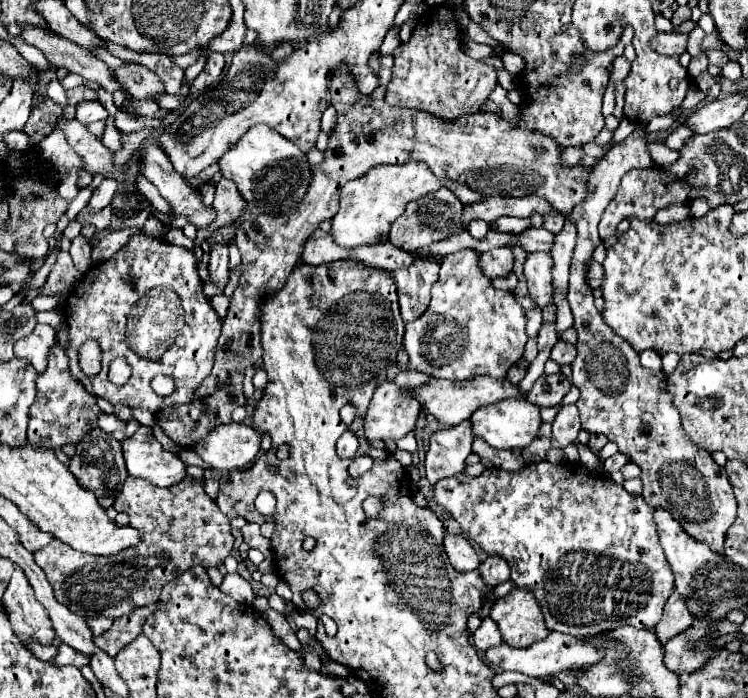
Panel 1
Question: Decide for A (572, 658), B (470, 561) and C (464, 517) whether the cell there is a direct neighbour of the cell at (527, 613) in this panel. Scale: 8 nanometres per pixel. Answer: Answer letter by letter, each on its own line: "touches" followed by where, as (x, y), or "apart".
A: touches (526, 646)
B: apart
C: touches (537, 603)

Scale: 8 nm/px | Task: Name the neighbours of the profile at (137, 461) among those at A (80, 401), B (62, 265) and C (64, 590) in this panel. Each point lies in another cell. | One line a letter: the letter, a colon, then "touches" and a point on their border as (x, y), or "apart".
A: apart
B: apart
C: touches (154, 484)

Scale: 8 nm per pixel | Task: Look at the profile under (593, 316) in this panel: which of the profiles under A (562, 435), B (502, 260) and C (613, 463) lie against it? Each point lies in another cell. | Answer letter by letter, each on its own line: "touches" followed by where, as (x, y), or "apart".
A: touches (579, 416)
B: apart
C: touches (623, 454)

